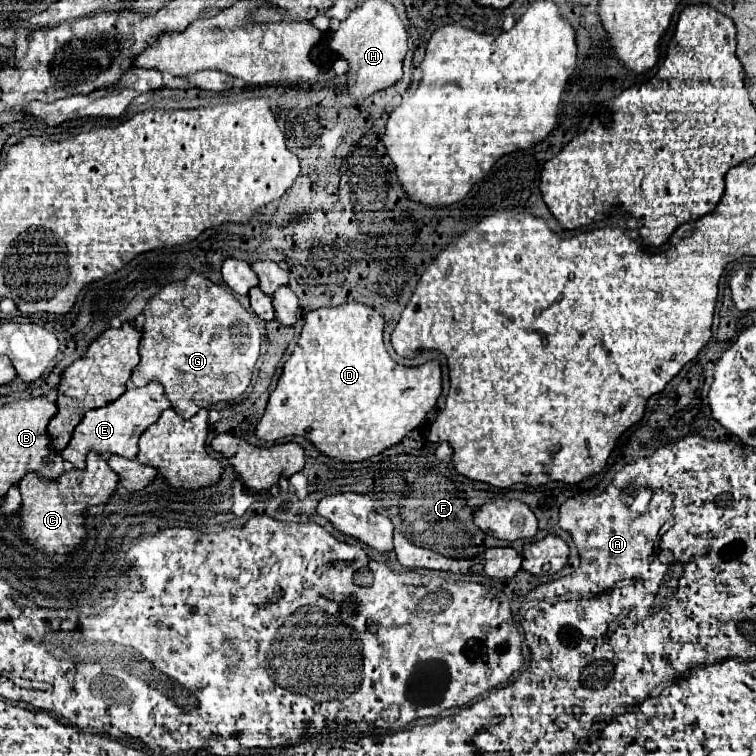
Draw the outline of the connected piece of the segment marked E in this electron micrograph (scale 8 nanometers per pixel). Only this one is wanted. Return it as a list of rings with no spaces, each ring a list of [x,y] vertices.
[[[149,383],[145,387],[129,385],[119,399],[107,403],[105,407],[91,409],[85,413],[85,417],[75,427],[69,445],[61,451],[61,455],[65,461],[69,461],[73,467],[79,467],[79,469],[85,467],[85,457],[89,451],[99,451],[101,455],[117,453],[121,457],[133,459],[137,451],[139,435],[143,435],[143,431],[157,421],[157,417],[161,415],[165,407],[171,407],[171,403],[165,399],[161,383]]]

